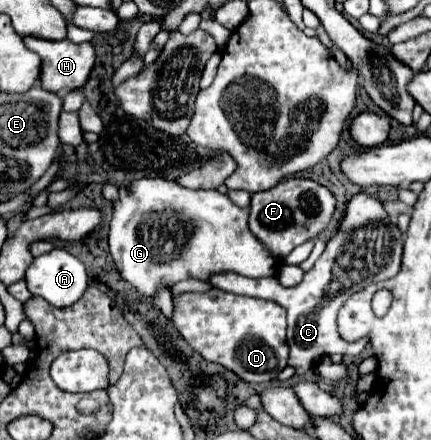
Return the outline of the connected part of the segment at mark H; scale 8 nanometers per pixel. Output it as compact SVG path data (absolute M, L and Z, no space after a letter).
M22 37L24 45L30 47L34 53L40 55L42 59L42 69L40 69L40 85L46 91L52 93L66 93L72 89L80 89L86 85L90 69L94 65L94 49L90 43L72 43L68 39L62 41L42 41L38 37Z

